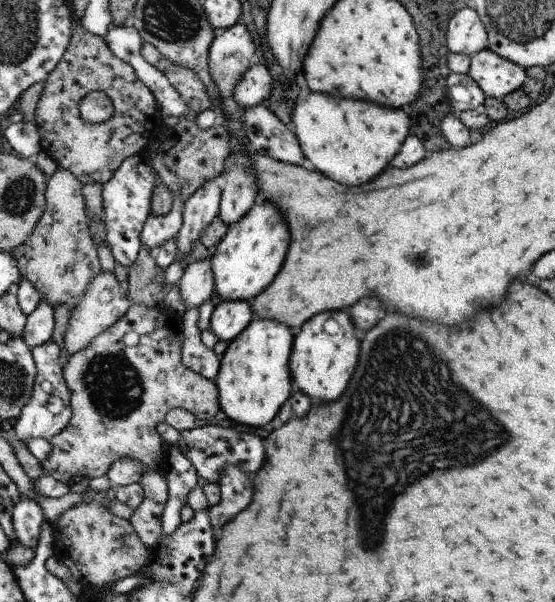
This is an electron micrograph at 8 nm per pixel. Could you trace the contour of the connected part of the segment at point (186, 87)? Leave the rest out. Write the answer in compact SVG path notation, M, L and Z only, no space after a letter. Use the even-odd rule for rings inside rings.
M143 42L141 55L143 55L145 61L148 61L153 67L164 73L172 87L183 97L183 101L187 101L188 110L199 113L213 108L213 103L209 99L203 81L199 79L194 71L169 61L157 51L154 45L147 42Z

